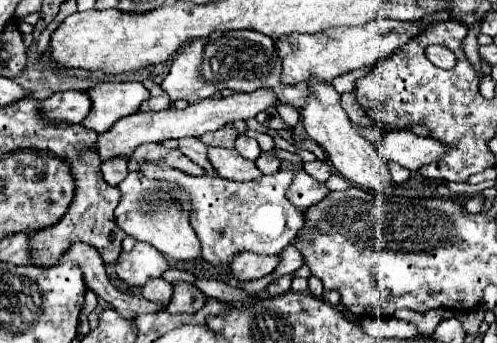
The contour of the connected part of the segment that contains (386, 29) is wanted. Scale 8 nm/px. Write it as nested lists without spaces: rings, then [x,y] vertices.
[[[372,20],[362,26],[336,26],[316,34],[286,34],[280,36],[274,46],[282,60],[282,84],[298,84],[310,78],[320,82],[332,82],[346,72],[372,66],[376,60],[388,58],[396,48],[404,46],[412,36],[422,32],[426,22],[398,22],[398,20]]]

